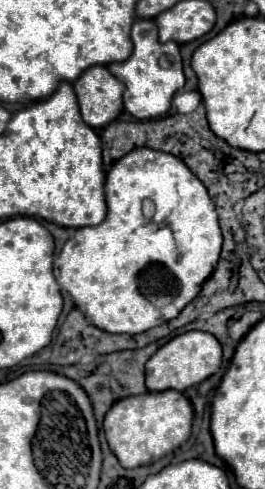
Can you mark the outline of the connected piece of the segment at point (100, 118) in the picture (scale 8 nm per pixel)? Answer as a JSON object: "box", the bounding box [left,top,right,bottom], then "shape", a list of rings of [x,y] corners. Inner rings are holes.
{"box":[72,65,124,129],"shape":[[[94,65],[86,69],[72,83],[72,87],[78,95],[82,119],[94,129],[114,121],[122,111],[124,85],[108,71],[106,65]]]}

